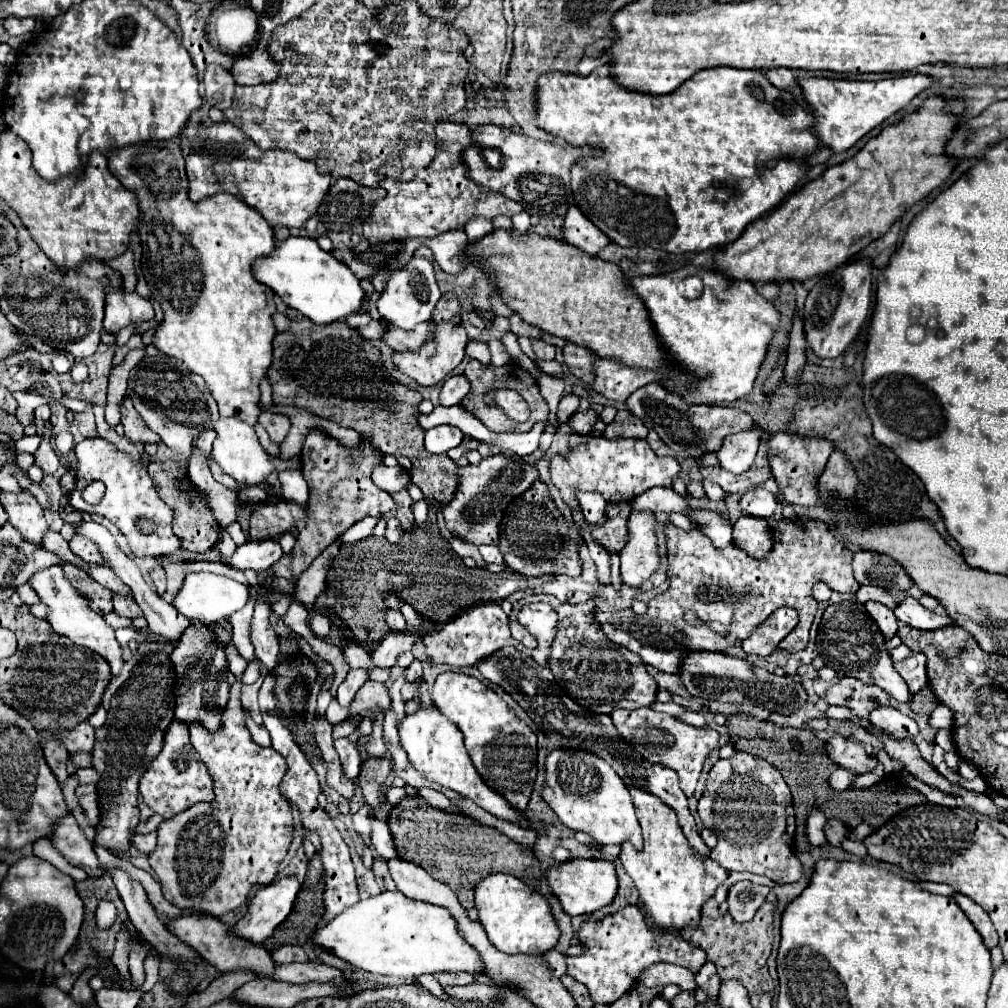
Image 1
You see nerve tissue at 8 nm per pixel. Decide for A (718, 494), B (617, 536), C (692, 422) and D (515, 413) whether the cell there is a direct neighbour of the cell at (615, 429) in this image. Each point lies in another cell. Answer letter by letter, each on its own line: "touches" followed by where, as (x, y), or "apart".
A: apart
B: apart
C: touches (639, 419)
D: apart

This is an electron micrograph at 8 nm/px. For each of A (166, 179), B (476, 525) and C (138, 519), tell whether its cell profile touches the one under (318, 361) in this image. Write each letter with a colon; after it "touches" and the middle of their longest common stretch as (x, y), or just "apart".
A: touches (272, 355)
B: touches (456, 490)
C: apart

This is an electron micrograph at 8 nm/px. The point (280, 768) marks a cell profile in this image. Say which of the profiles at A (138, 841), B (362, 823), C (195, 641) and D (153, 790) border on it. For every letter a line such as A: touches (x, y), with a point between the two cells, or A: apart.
A: touches (156, 843)
B: apart
C: touches (221, 717)
D: touches (207, 772)

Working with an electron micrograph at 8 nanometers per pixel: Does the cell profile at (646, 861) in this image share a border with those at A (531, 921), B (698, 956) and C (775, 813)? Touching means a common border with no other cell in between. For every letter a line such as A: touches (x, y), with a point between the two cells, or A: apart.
A: apart
B: touches (653, 924)
C: touches (718, 864)

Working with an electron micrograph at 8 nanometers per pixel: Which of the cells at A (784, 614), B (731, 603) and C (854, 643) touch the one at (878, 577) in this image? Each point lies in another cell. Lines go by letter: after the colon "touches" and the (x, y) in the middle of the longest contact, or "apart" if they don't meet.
A: apart
B: touches (853, 571)
C: apart

